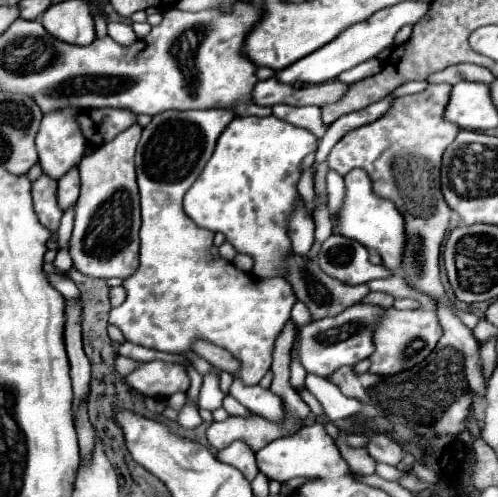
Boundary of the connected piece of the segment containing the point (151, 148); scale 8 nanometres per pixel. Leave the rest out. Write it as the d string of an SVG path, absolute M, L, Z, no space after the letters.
M204 109L204 111L164 111L152 117L144 127L142 139L136 149L136 175L142 197L142 229L140 229L140 263L136 273L124 279L126 299L122 305L110 311L110 323L116 325L130 343L166 351L166 353L188 353L198 339L214 343L232 351L242 361L240 373L234 378L242 379L246 385L256 385L272 365L272 345L280 335L280 329L290 319L290 309L296 301L292 287L282 277L256 279L252 273L242 273L230 261L218 255L212 243L214 233L202 231L182 211L184 193L198 179L208 159L214 153L216 139L235 117L231 110Z

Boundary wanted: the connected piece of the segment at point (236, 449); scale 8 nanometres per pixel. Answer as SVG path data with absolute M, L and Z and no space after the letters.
M234 441L232 445L228 445L226 449L222 449L218 453L218 459L222 463L228 463L228 465L234 465L238 469L242 469L242 475L252 481L258 473L258 467L256 467L256 457L254 457L254 451L244 443L244 441Z

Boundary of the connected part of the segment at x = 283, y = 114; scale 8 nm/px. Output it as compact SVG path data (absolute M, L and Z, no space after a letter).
M274 105L272 107L274 115L278 119L284 119L296 127L304 127L308 129L310 133L314 133L318 139L324 137L328 125L322 123L322 117L320 117L320 107L314 107L314 105L304 105L304 107L292 107L292 105Z

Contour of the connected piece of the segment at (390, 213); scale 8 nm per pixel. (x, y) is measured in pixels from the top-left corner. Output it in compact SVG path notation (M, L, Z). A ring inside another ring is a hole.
M352 169L346 177L346 199L338 213L338 233L344 237L356 237L358 243L368 247L370 251L376 251L382 257L382 265L396 273L402 267L402 255L404 255L404 217L392 205L392 201L376 197L372 191L372 181L364 169Z

